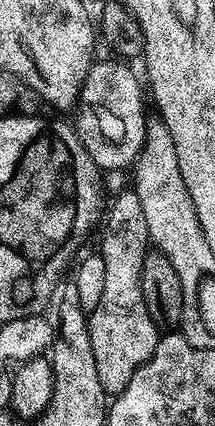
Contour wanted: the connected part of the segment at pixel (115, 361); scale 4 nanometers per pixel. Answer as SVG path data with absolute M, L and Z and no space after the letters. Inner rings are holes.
M126 189L115 197L114 204L111 205L110 212L108 211L109 207L104 215L106 228L102 231L102 247L100 247L100 254L104 257L104 293L100 297L100 305L96 305L96 309L89 312L88 322L90 324L90 340L92 341L92 357L96 357L96 377L100 379L100 385L107 396L116 397L132 381L136 369L140 369L140 365L144 365L152 357L160 338L160 328L152 321L152 317L148 317L148 305L144 305L144 293L142 292L142 266L150 243L150 234L148 233L148 221L144 221L144 208L140 206L140 197L136 197L136 193L132 189Z

